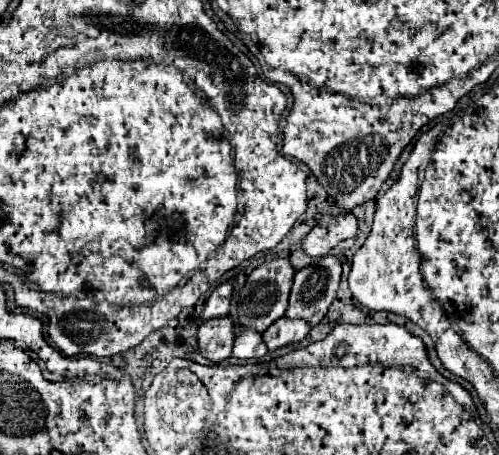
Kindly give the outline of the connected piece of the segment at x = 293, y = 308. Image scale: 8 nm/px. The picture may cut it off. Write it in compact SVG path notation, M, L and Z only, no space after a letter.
M333 255L315 259L311 265L299 269L293 279L289 309L285 315L291 319L307 319L311 325L317 325L335 299L339 279L341 261Z

